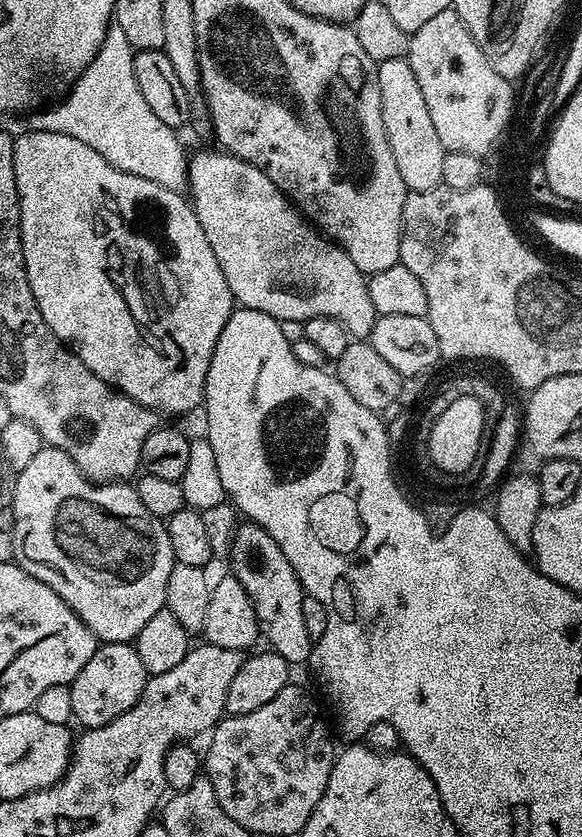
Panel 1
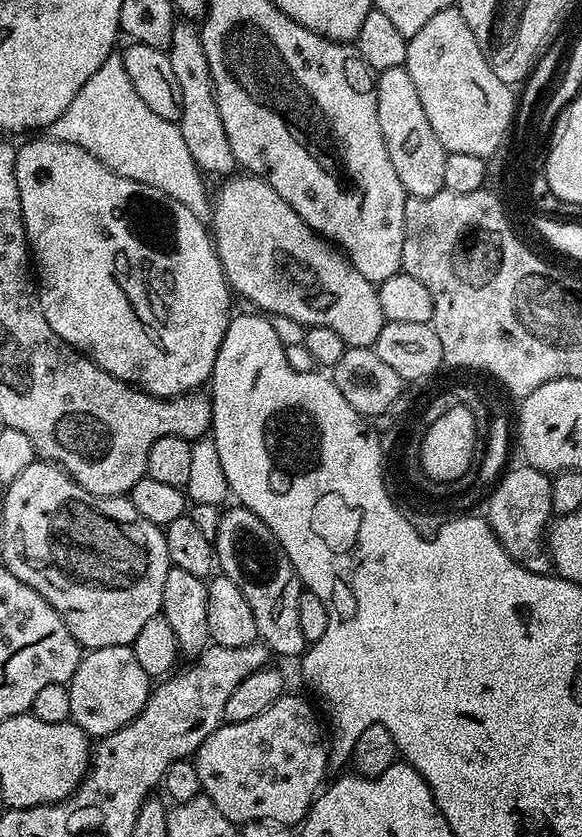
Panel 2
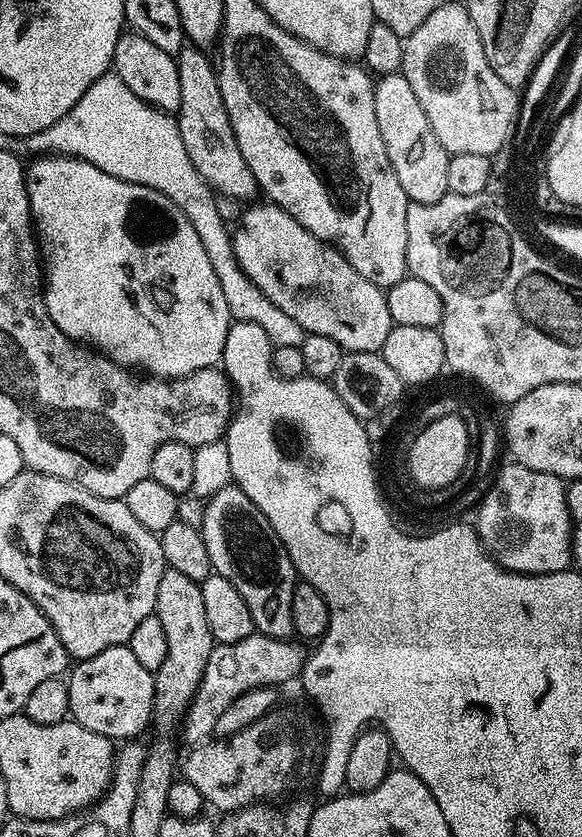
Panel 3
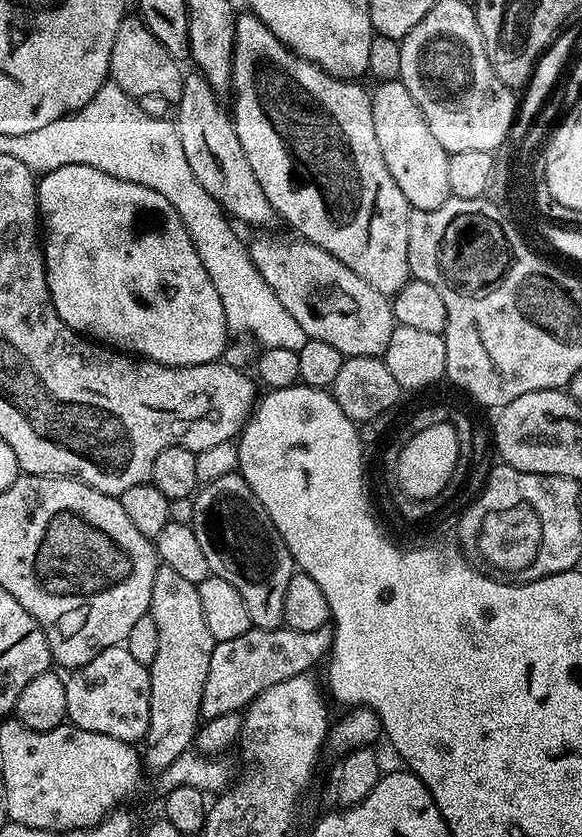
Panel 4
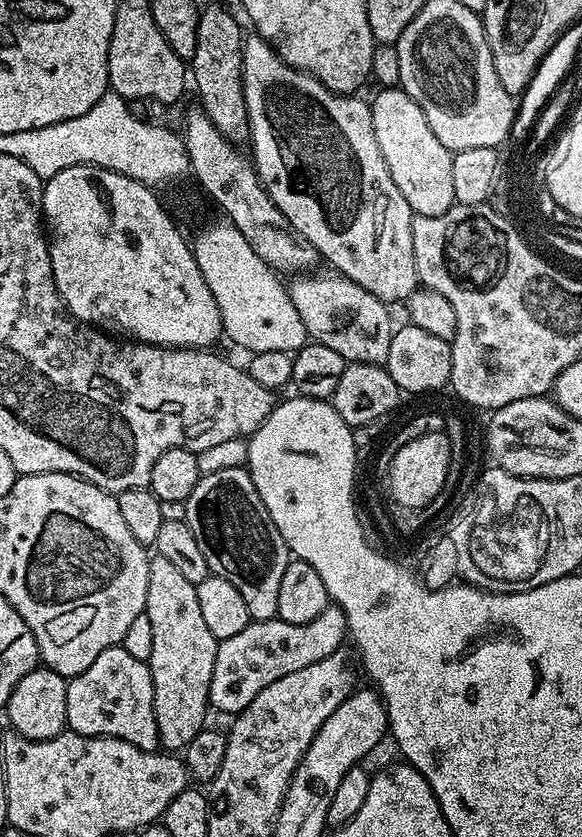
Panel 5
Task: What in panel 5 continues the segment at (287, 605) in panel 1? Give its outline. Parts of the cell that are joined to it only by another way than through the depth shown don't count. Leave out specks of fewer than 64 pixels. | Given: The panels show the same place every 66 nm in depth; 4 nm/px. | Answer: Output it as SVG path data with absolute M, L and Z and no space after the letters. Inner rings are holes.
M247 467L203 473L184 504L184 520L206 557L209 573L226 578L242 593L252 620L277 619L278 586L282 586L290 553L278 526L262 506L262 498L258 498Z

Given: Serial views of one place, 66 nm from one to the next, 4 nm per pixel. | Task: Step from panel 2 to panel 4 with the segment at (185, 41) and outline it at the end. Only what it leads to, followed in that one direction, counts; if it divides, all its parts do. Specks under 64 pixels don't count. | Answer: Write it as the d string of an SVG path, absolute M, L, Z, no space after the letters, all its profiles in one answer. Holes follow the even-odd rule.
M184 72L182 94L174 104L174 123L186 154L186 162L206 194L218 201L229 217L260 228L256 230L271 229L268 227L278 220L274 206L270 206L270 198L266 198L258 178L254 178L254 170L250 170L250 161L242 151L242 142L238 142L236 125L232 123L229 111L220 104L223 104L221 97L216 95L201 72Z

